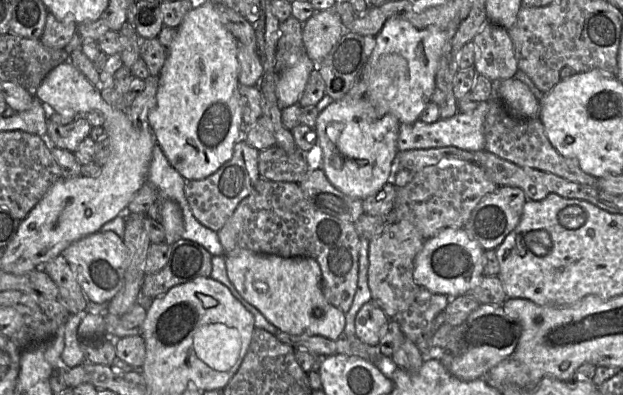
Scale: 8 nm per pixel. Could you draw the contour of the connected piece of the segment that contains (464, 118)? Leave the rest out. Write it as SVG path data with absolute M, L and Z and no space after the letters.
M488 101L480 102L471 112L458 112L449 119L440 119L434 123L424 123L420 120L413 124L401 123L397 141L398 152L413 149L430 149L440 147L457 147L462 150L476 152L485 149L483 125L489 109Z

